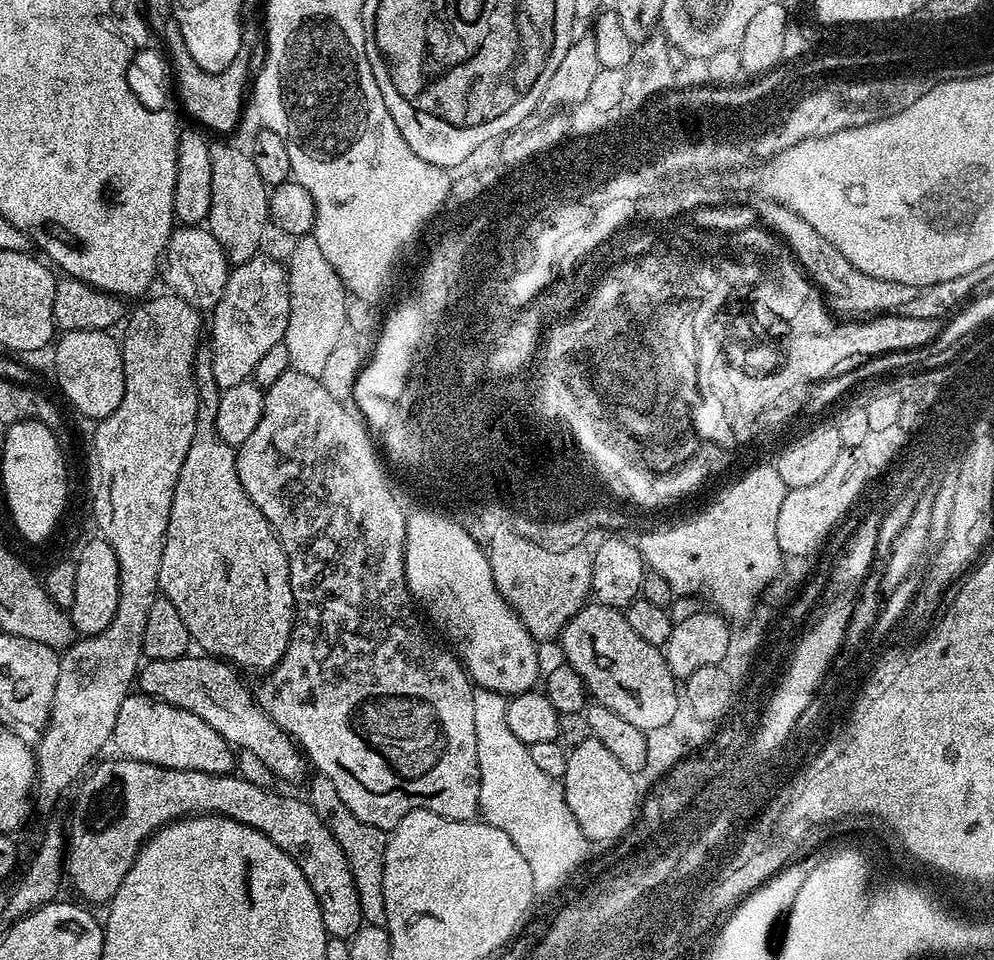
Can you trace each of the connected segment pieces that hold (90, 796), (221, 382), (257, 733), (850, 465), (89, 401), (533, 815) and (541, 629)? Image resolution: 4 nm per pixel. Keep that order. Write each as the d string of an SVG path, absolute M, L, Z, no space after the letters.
M127 758L115 759L101 759L79 781L75 789L76 801L72 804L72 817L69 818L68 824L66 823L66 876L70 884L72 880L73 886L89 900L89 905L104 906L111 901L122 878L126 878L134 858L140 853L141 846L152 837L157 828L162 828L174 820L183 820L186 816L225 816L234 822L242 822L270 838L274 846L281 848L300 867L302 874L306 874L306 882L310 882L310 890L314 890L314 898L318 898L322 922L329 937L349 941L358 929L364 927L362 905L358 903L358 890L354 886L354 874L350 874L350 862L346 862L342 846L334 842L334 834L326 830L322 818L314 814L307 799L279 796L278 791L268 791L261 786L254 786L239 774L215 776L194 770L170 770Z
M257 254L247 260L245 264L235 265L228 273L226 290L222 298L211 309L213 350L213 378L220 390L230 386L238 386L243 380L249 379L255 373L258 362L276 343L283 341L286 334L288 319L290 318L291 294L288 291L288 269L283 263L271 260L265 254Z
M207 654L197 655L147 661L137 675L139 691L198 715L232 747L250 752L264 762L279 781L303 781L308 763L299 745L256 703L253 691L244 686L237 669L222 659Z
M841 447L834 466L830 466L830 470L822 478L818 478L818 482L810 482L810 486L790 488L786 498L782 498L782 510L778 510L778 546L781 553L785 557L792 555L808 556L813 545L819 544L820 537L824 536L824 532L827 532L828 526L840 516L840 512L843 512L844 508L848 507L848 503L851 503L861 484L865 484L873 472L869 463L866 462L863 452L855 448Z
M74 330L63 333L55 341L56 380L64 396L92 422L99 422L114 414L122 402L124 393L124 363L121 345L111 331Z
M482 687L474 691L474 738L478 746L480 771L480 812L487 823L510 834L518 854L530 864L541 894L552 892L588 855L585 839L573 824L574 814L566 806L564 785L542 774L530 758L528 745L510 731L506 722L508 700Z
M504 536L504 540L496 540L496 544L492 544L492 547L487 550L487 554L488 561L492 567L492 573L494 574L494 582L502 594L502 598L507 604L511 604L512 609L520 615L521 622L527 626L529 634L534 638L541 638L540 636L552 636L552 638L559 637L566 625L572 621L572 616L578 614L578 610L583 608L586 601L589 599L592 590L591 556L584 560L576 560L576 556L548 556L548 552L540 552L540 548L533 547L532 544L524 544L524 540L516 540L516 536Z

